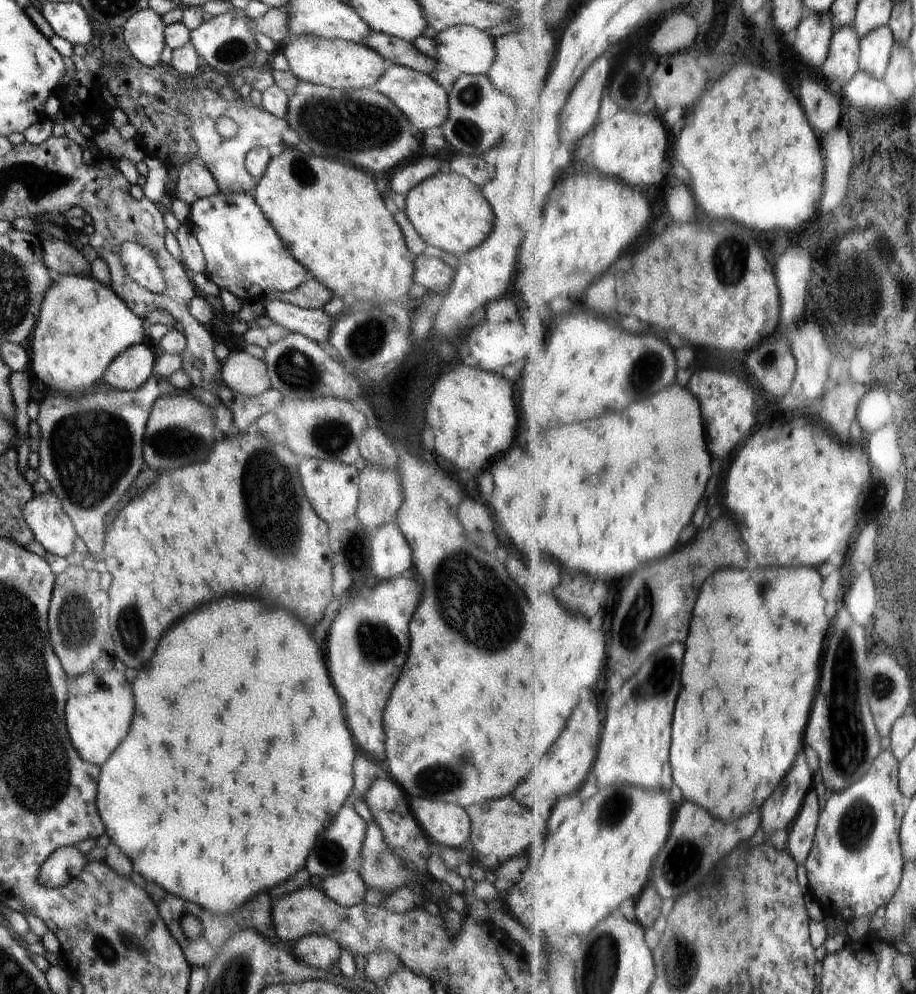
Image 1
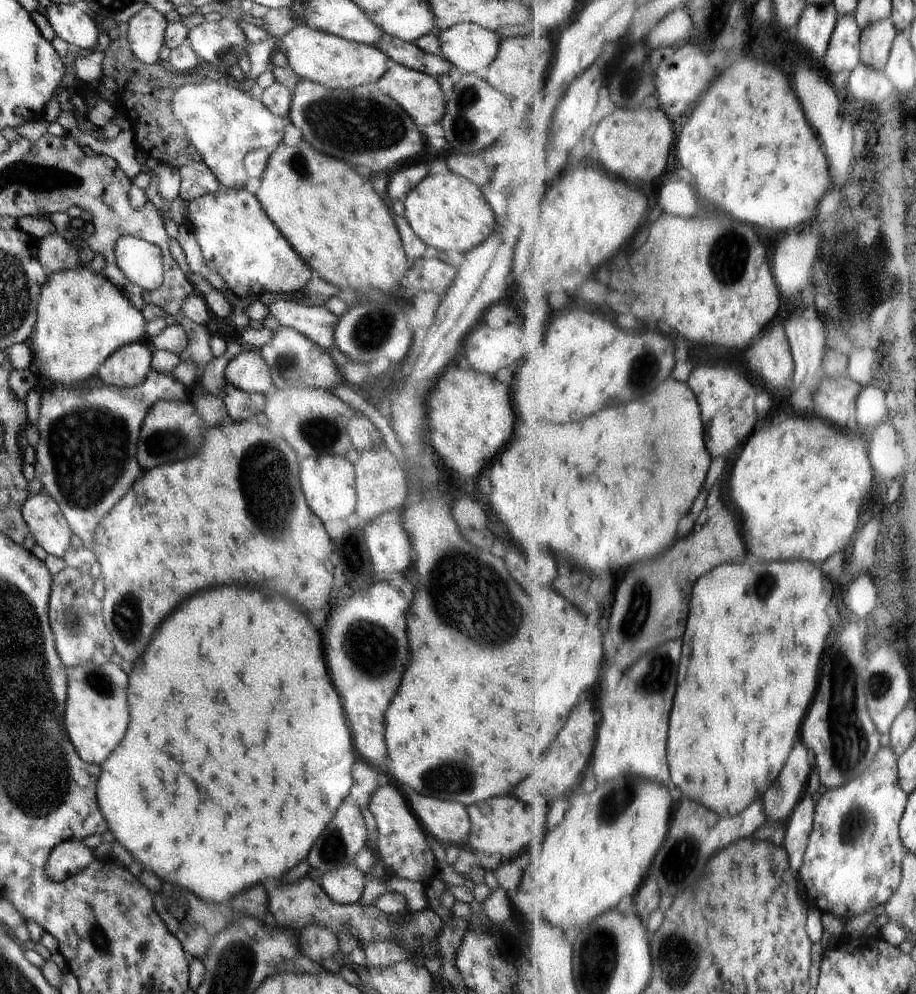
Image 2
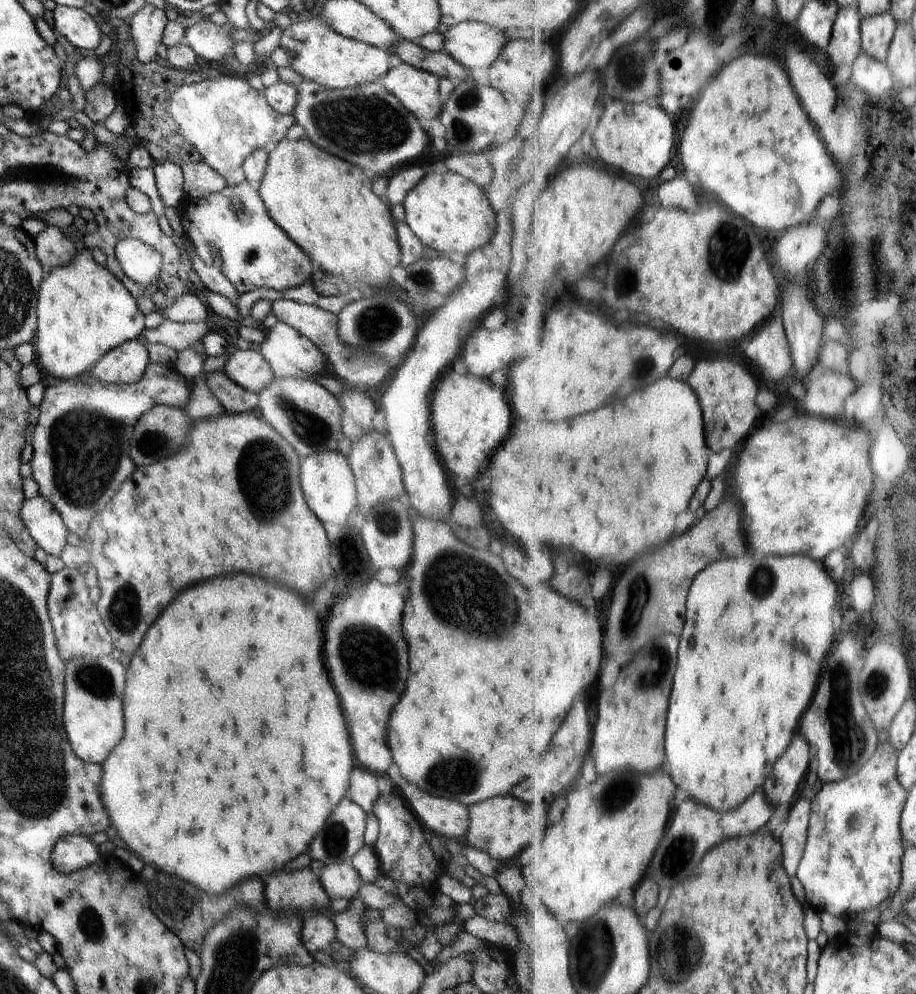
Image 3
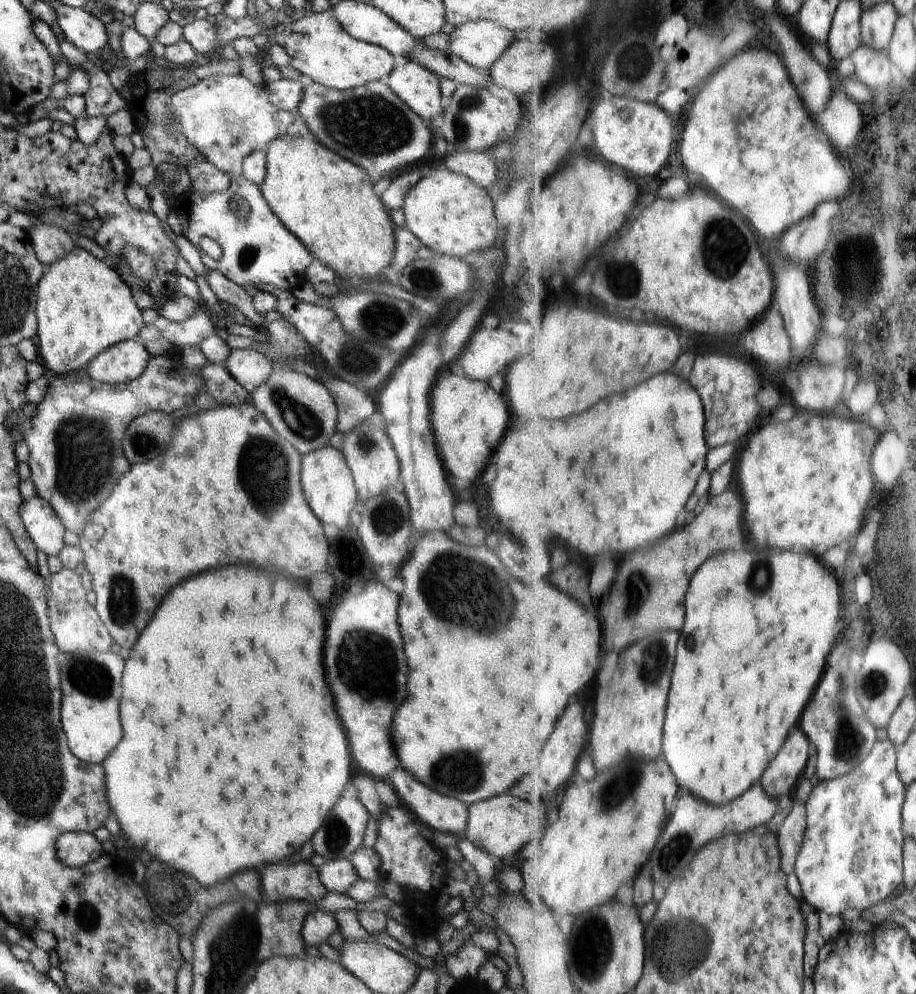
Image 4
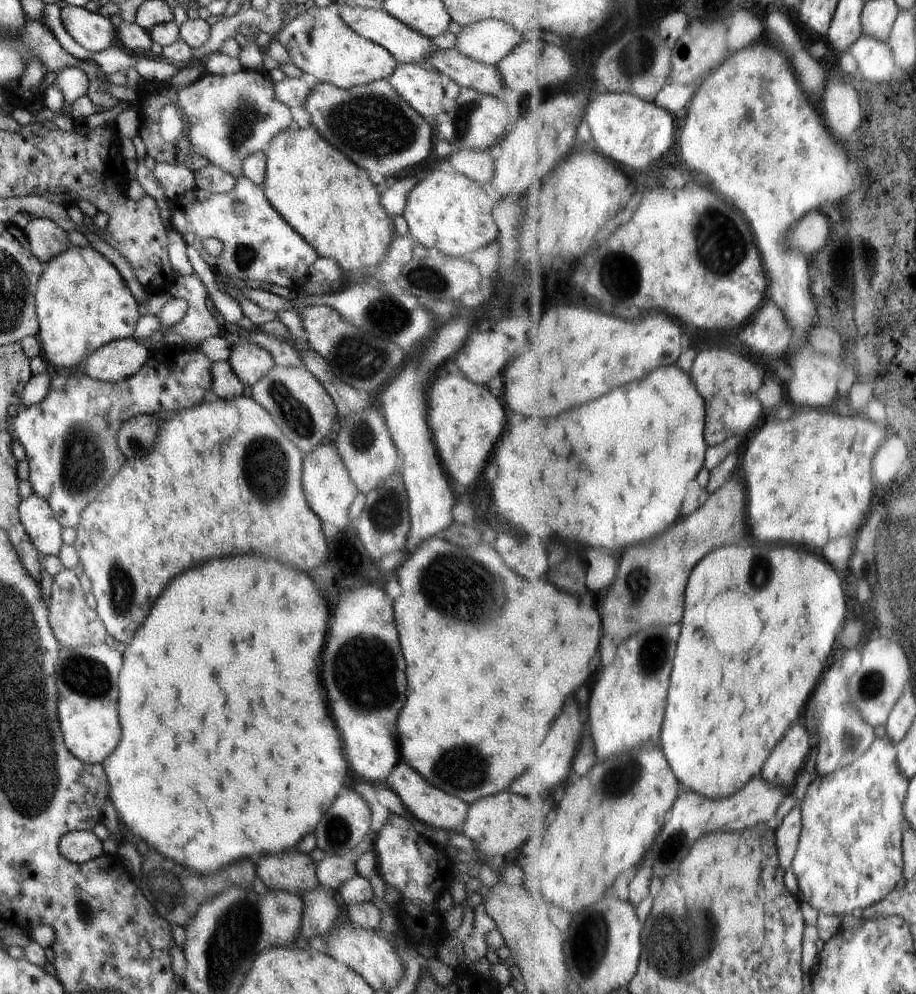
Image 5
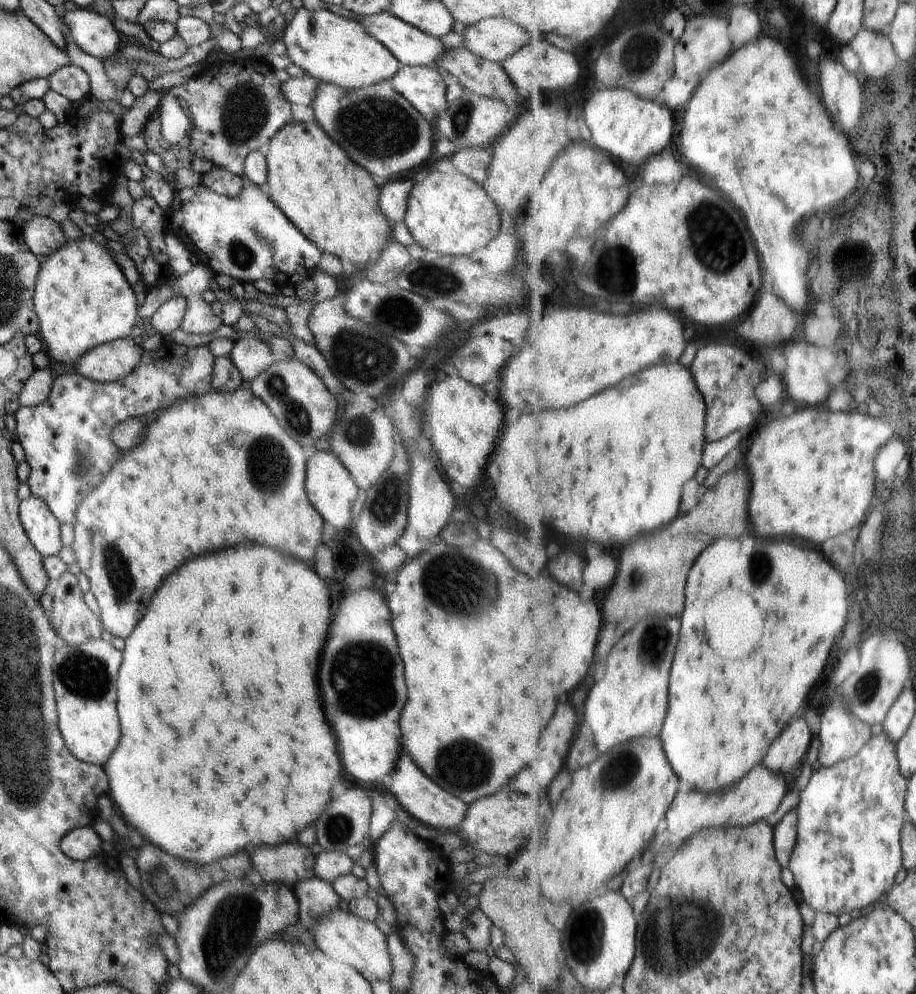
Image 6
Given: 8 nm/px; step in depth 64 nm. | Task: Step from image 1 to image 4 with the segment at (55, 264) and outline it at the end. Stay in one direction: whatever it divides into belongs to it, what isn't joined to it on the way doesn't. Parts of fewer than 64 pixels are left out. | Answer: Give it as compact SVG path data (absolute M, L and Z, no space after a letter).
M35 221L27 236L37 259L45 266L62 260L74 252L76 247L68 232L53 224Z

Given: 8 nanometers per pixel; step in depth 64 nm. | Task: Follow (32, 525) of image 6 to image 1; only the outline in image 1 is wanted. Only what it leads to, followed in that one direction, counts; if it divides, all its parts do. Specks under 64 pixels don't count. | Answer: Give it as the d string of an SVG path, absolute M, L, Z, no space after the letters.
M35 494L22 512L35 540L46 552L66 559L74 551L74 541L78 534L54 494Z

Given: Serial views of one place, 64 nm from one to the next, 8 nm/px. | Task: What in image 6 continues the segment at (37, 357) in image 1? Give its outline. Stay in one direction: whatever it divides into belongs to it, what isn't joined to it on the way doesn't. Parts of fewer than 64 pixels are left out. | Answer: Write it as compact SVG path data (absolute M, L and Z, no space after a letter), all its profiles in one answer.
M83 235L78 240L68 240L59 249L41 260L39 274L33 288L33 306L39 319L38 336L52 362L74 362L96 346L127 339L137 326L137 299L124 272L112 257L109 248Z

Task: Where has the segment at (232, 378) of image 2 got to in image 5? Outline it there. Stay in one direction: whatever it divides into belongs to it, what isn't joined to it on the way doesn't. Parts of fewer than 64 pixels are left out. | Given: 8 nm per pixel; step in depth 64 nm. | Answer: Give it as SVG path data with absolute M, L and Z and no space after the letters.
M252 342L233 344L227 361L236 376L248 386L262 380L276 365L264 347Z

